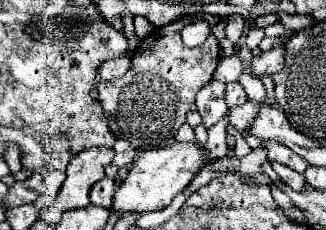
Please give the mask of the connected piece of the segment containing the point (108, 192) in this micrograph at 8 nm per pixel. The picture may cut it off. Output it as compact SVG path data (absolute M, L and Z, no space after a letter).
M104 176L100 182L96 182L96 186L92 186L92 190L90 190L90 202L96 204L96 206L110 208L116 188L118 188L118 180Z

